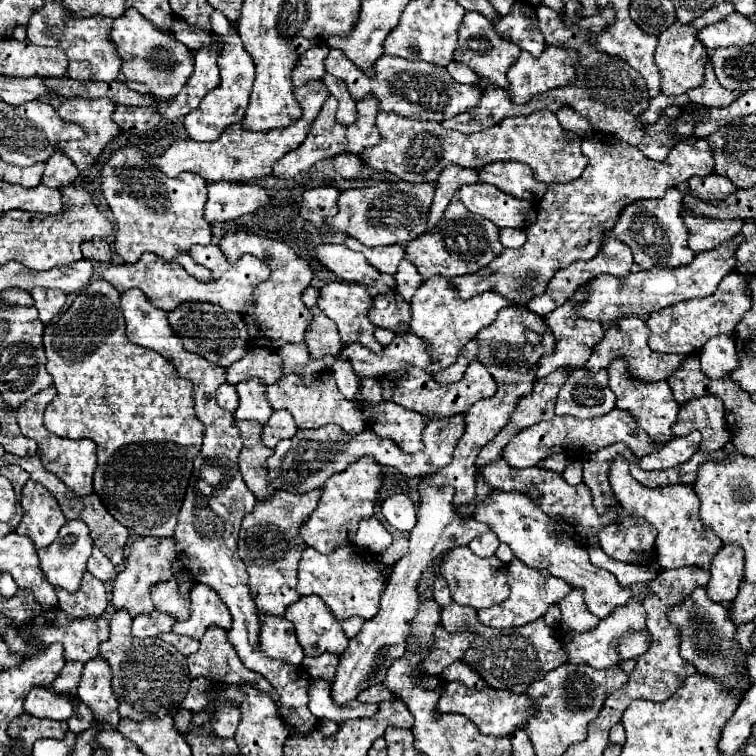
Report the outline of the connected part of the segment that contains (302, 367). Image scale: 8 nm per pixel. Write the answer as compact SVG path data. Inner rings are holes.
M284 344L278 350L282 358L282 374L316 374L322 370L330 370L334 356L324 356L320 360L312 360L308 356L308 348L304 344Z

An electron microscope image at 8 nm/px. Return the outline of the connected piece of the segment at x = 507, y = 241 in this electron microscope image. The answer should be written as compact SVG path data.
M502 228L500 230L500 242L504 248L520 248L526 242L526 230Z

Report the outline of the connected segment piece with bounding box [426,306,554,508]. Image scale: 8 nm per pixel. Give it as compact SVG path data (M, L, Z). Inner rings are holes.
M516 306L500 310L498 318L490 326L480 330L476 338L480 340L478 360L496 378L498 390L492 398L476 402L466 412L466 416L464 416L466 418L466 430L454 448L452 462L448 466L440 468L438 472L430 474L426 480L430 486L452 486L456 490L454 492L454 508L466 506L472 500L476 500L476 456L508 424L510 414L516 410L516 404L520 402L520 398L524 398L528 392L532 392L532 386L536 380L536 376L532 376L532 368L536 366L536 360L540 356L544 356L544 352L552 352L552 348L554 348L554 336L550 332L550 328L544 324L544 320L530 310L516 308ZM524 328L538 330L544 336L544 340L538 346L526 344Z

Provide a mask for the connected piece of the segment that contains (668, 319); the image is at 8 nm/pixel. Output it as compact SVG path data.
M732 272L718 284L718 290L704 298L694 298L686 302L678 302L668 306L660 312L654 312L648 318L650 338L648 346L654 352L668 352L668 354L692 354L698 352L710 338L718 334L732 334L736 324L744 318L744 314L752 308L752 298L748 296L748 280L744 276Z

